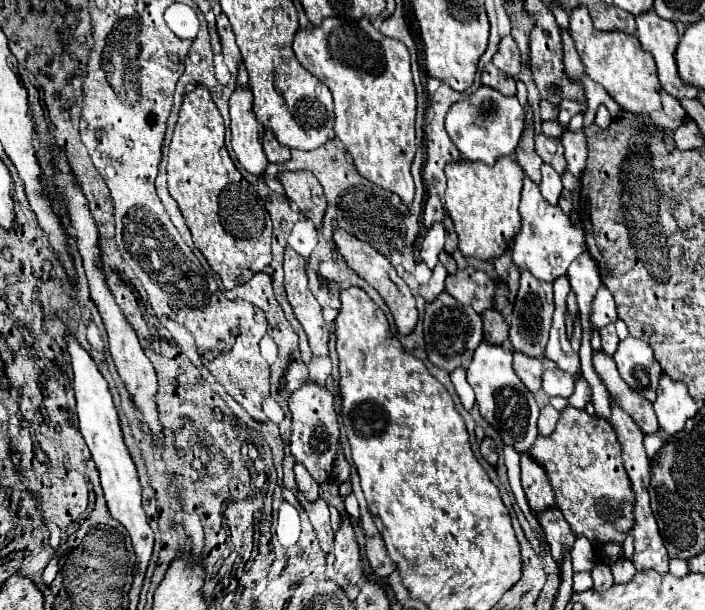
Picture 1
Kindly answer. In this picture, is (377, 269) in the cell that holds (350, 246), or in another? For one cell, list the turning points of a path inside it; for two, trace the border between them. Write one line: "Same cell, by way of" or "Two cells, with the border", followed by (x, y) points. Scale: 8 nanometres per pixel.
Same cell, by way of (362, 258)

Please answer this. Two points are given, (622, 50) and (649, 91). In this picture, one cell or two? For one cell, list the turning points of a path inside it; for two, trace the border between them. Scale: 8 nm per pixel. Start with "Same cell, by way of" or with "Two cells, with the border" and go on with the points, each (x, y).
Same cell, by way of (626, 77)

